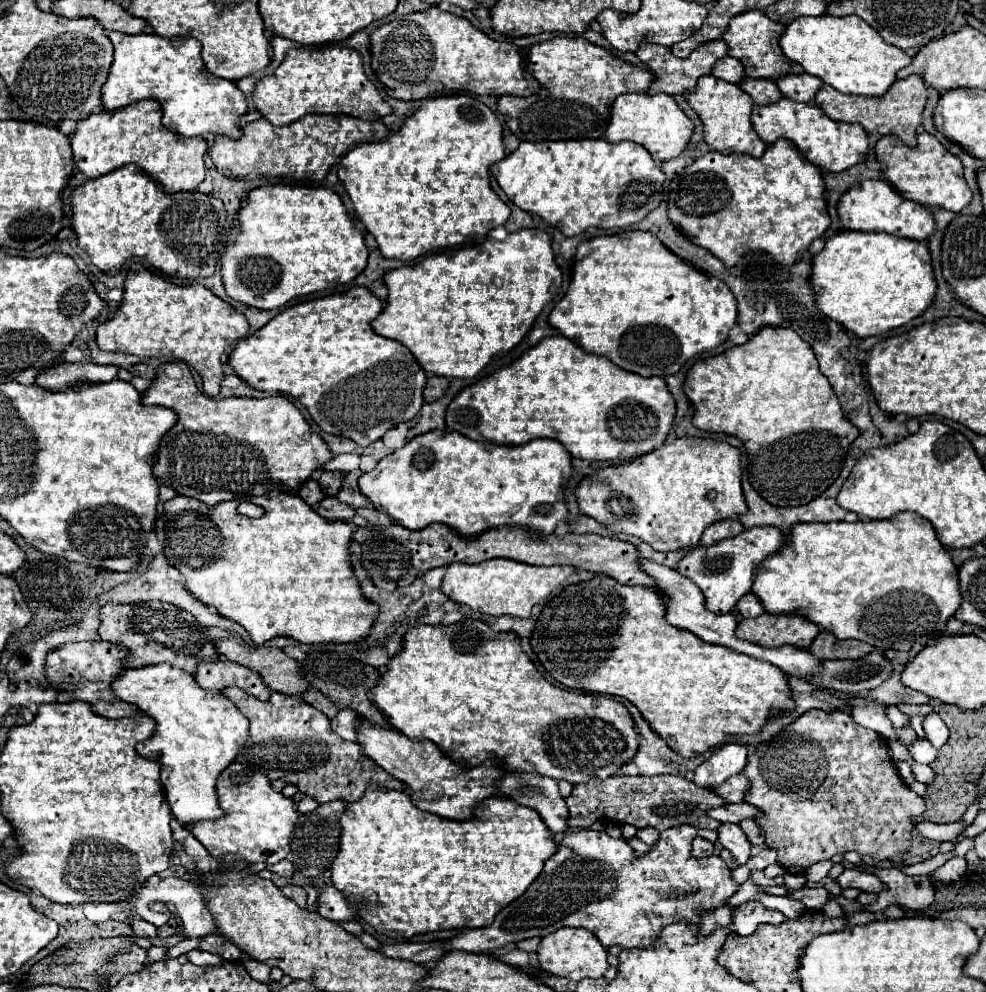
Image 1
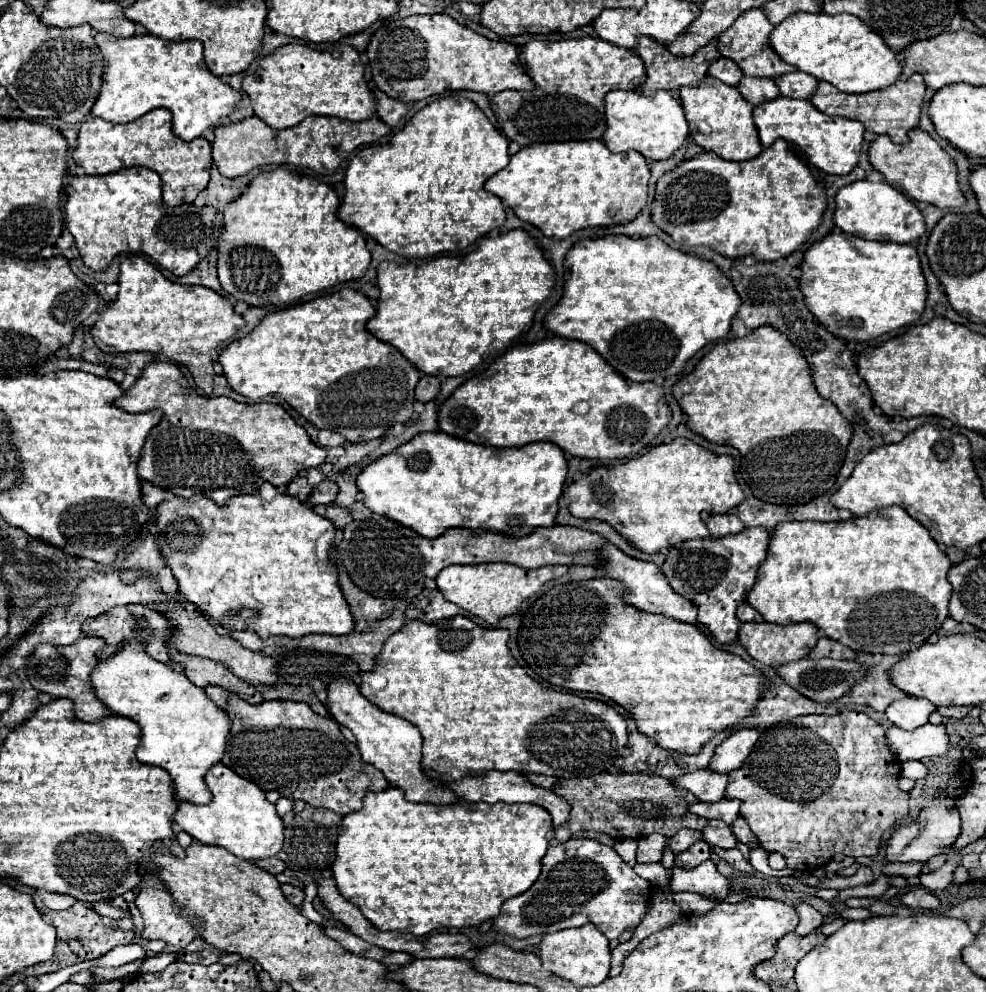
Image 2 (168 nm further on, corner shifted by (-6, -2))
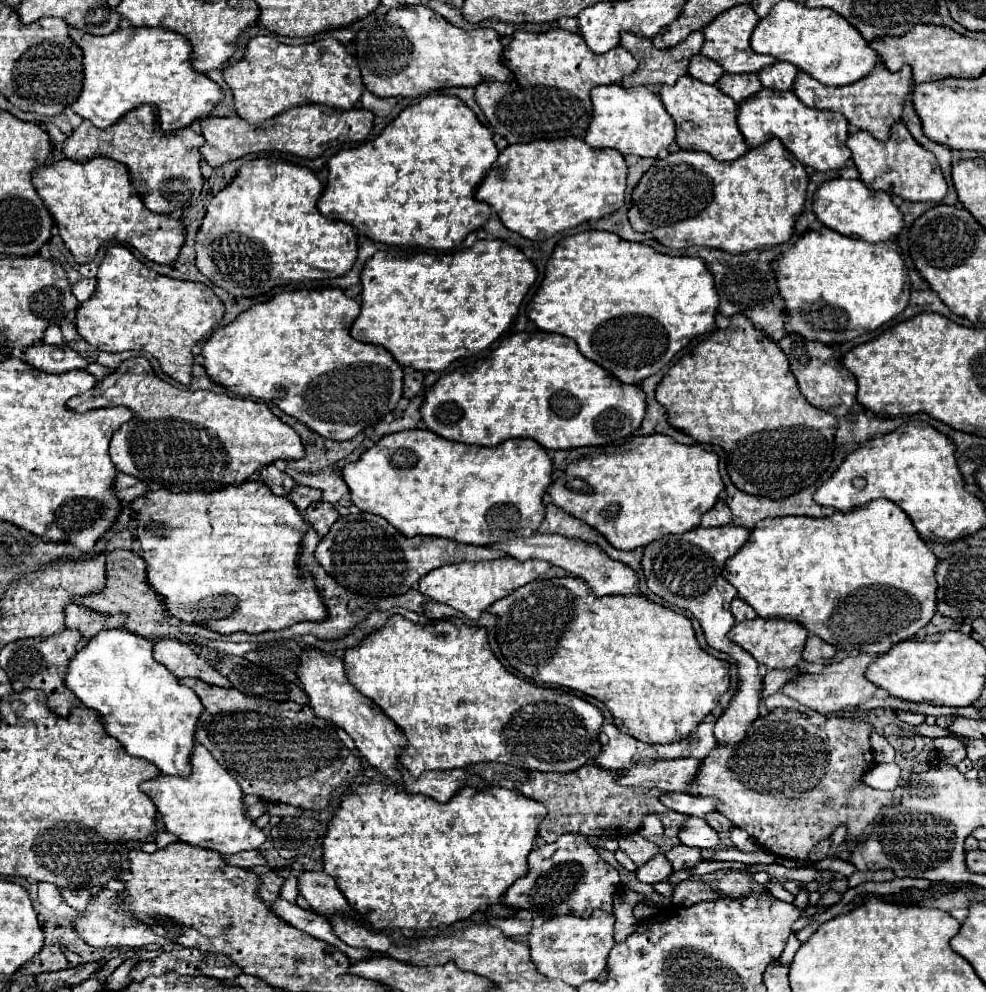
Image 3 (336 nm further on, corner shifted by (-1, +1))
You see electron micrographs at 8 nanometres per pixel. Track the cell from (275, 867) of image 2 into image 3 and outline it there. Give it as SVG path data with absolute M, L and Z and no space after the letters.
M259 850L257 852L241 852L235 856L225 856L225 862L229 862L231 866L239 866L239 868L251 868L251 866L267 864L265 856Z

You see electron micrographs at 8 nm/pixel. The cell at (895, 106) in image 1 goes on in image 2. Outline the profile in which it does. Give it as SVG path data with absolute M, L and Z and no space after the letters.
M914 73L908 81L896 81L886 89L878 91L868 91L860 95L846 95L838 91L834 85L820 81L816 87L816 93L812 95L812 105L818 107L826 115L840 115L846 119L856 119L860 121L866 131L872 131L876 135L888 135L892 143L908 143L908 131L918 125L920 119L920 109L924 103L924 93L926 85L920 73Z

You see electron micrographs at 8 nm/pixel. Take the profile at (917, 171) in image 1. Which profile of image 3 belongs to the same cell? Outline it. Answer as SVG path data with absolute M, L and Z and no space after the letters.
M895 122L891 126L891 136L887 142L875 140L869 132L851 134L847 140L849 150L853 152L855 166L859 170L859 178L871 190L883 190L901 196L903 200L911 202L935 202L939 204L947 194L947 180L943 172L927 148L923 148L907 130L903 122Z

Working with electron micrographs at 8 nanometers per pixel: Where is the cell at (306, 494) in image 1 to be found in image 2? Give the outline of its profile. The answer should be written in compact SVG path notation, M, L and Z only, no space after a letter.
M296 477L296 479L292 479L290 483L288 483L288 487L286 487L286 494L299 499L301 502L308 502L308 497L312 492L312 487L308 485L308 481L306 481L306 477Z

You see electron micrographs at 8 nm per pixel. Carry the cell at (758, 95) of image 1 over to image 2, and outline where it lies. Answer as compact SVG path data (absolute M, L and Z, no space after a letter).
M742 77L742 81L738 83L738 91L752 105L766 103L780 95L780 91L772 79L760 79L760 77Z

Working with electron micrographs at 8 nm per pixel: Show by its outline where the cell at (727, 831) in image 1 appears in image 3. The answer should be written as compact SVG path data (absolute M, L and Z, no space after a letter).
M691 816L683 824L679 832L679 840L685 846L697 846L697 848L717 848L721 842L717 830L711 828L703 818L695 818L695 816Z

